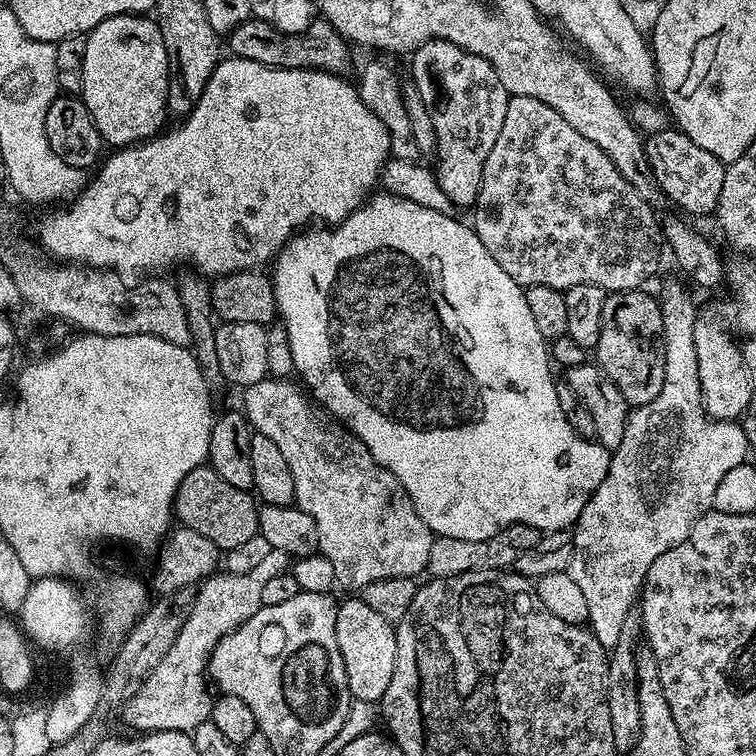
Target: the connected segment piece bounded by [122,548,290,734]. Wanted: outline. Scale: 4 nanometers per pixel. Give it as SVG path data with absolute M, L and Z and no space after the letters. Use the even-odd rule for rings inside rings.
M272 548L270 554L266 554L266 559L258 566L254 566L254 570L249 570L246 574L230 574L220 570L209 576L195 589L195 592L197 591L196 597L194 595L191 597L188 605L188 616L182 622L174 642L166 650L162 662L158 662L158 666L154 666L154 670L150 670L150 674L144 679L142 686L138 686L135 694L129 700L124 701L122 705L124 724L126 727L132 728L128 730L136 734L161 732L162 730L174 730L175 732L190 734L202 722L209 720L212 714L214 696L213 693L208 693L210 684L206 679L206 673L212 651L216 649L218 642L222 642L222 638L226 638L226 634L230 634L235 628L242 626L242 622L254 618L254 614L258 614L258 610L262 606L264 583L269 578L276 577L277 574L289 571L289 568L290 557L282 550Z

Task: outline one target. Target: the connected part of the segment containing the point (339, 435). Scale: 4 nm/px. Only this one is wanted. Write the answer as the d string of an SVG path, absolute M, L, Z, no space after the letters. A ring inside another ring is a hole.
M265 378L254 382L249 388L243 389L242 396L244 396L244 405L242 405L242 411L244 415L248 417L248 423L252 425L253 429L262 434L266 434L266 438L270 438L270 442L274 442L274 446L278 446L278 451L282 453L282 458L286 458L286 466L294 478L296 504L302 510L306 510L306 514L310 514L310 518L314 518L314 526L318 526L318 538L316 542L319 555L330 558L330 563L334 566L337 585L339 585L341 589L344 587L359 590L365 588L370 582L378 582L382 578L419 577L419 572L423 573L428 567L430 546L434 539L434 533L428 529L426 522L422 522L418 510L414 510L414 506L410 502L410 498L406 494L402 482L398 482L398 478L394 478L394 474L390 474L390 470L386 470L382 467L374 458L374 454L370 454L368 447L348 428L344 427L341 421L324 411L303 387L297 386L297 388L295 388L295 386L291 384L292 382L293 381L288 378Z

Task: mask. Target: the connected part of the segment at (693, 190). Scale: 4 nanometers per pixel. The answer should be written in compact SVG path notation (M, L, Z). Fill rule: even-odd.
M665 126L660 132L653 132L644 140L644 157L647 169L659 191L664 192L681 208L681 213L690 212L694 216L711 217L716 211L725 165L710 150L702 150L687 134L675 126Z

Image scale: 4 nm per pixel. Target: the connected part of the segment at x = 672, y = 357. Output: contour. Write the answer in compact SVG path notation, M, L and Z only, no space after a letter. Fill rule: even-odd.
M672 280L661 292L658 292L658 299L660 301L660 313L662 314L662 326L664 327L664 381L662 382L662 390L658 394L658 398L654 398L649 404L635 405L629 411L626 434L622 434L622 442L611 453L612 461L608 467L606 478L602 478L602 486L598 486L598 490L594 490L594 494L586 502L586 506L582 506L579 524L572 537L573 556L567 568L570 578L574 578L575 584L582 589L582 595L586 598L587 627L591 628L594 638L598 638L598 642L602 642L602 646L606 650L611 650L618 642L618 637L622 635L622 622L626 622L626 618L633 611L640 590L644 586L646 570L650 570L650 566L654 566L656 554L666 554L666 550L670 550L670 546L686 539L694 526L694 522L698 522L698 518L702 518L702 514L712 508L714 490L718 490L718 482L722 482L722 478L726 478L726 474L730 474L730 470L734 470L734 466L745 463L749 459L748 455L750 455L748 439L743 427L734 420L714 420L704 408L702 386L698 382L698 350L694 350L694 326L698 319L698 311L696 312L696 304L692 301L691 294L678 281Z

